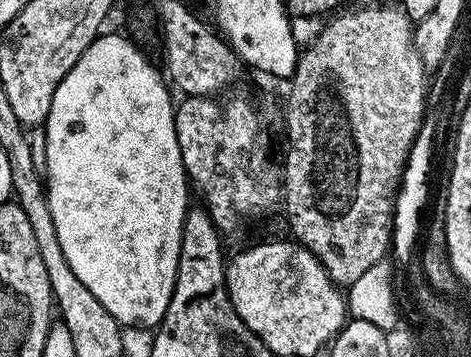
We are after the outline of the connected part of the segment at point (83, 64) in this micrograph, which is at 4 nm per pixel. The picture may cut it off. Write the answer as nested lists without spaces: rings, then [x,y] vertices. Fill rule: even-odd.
[[[103,33],[97,37],[91,46],[80,56],[78,63],[68,72],[52,96],[51,110],[44,123],[44,141],[46,143],[46,171],[44,185],[46,199],[52,212],[52,220],[56,228],[56,236],[60,240],[60,248],[64,248],[64,257],[68,264],[72,264],[72,272],[80,276],[80,281],[108,312],[123,327],[141,326],[154,328],[161,323],[164,315],[168,312],[168,304],[172,300],[172,292],[176,284],[176,272],[180,260],[180,240],[186,212],[191,205],[191,187],[188,185],[184,160],[180,156],[180,144],[176,144],[176,124],[174,112],[176,109],[175,99],[170,99],[171,87],[158,75],[158,70],[133,46],[135,43],[129,37],[121,38],[118,34]]]

